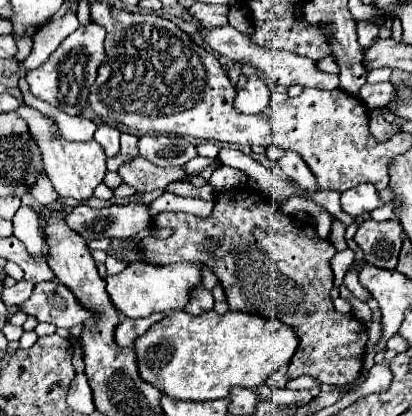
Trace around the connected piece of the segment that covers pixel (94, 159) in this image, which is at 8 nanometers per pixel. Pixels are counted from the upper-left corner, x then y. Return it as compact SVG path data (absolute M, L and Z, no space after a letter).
M21 104L17 108L19 116L27 122L29 126L29 132L31 136L35 138L39 150L41 150L41 156L43 156L43 166L45 166L45 172L49 176L49 180L53 182L55 186L55 192L59 196L71 196L71 198L77 198L77 200L83 200L83 198L89 198L95 190L95 186L103 180L107 168L105 168L105 152L103 148L95 142L95 140L89 140L89 142L67 142L59 132L57 132L57 124L53 118L45 116L43 112L27 106L27 104Z

